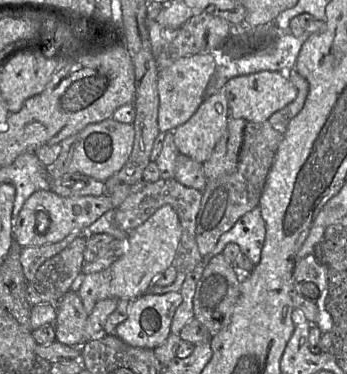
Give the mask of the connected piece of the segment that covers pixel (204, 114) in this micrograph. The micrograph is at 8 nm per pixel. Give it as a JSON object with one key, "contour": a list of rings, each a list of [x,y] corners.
{"contour":[[[223,89],[205,97],[196,112],[174,130],[179,153],[204,163],[224,135],[228,118],[228,101]]]}

